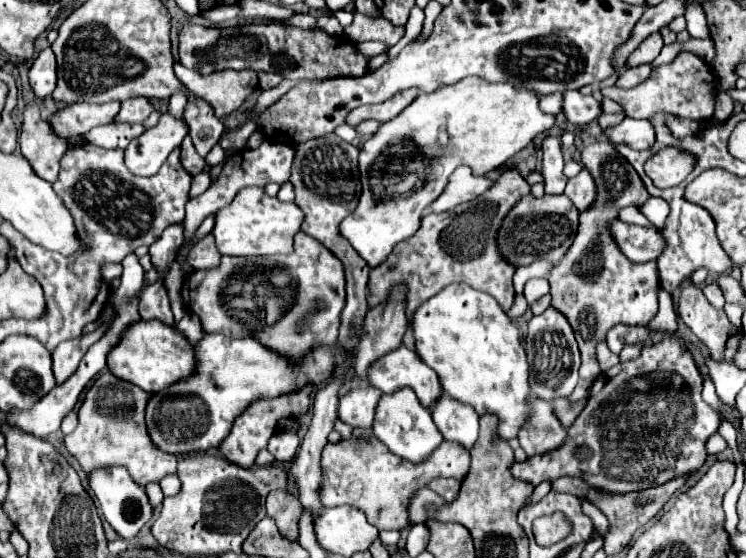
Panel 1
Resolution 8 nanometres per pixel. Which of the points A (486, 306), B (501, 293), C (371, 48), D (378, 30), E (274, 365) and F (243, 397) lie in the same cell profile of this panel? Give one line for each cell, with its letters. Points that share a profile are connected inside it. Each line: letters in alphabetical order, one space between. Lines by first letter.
A
B
C
D
E F

